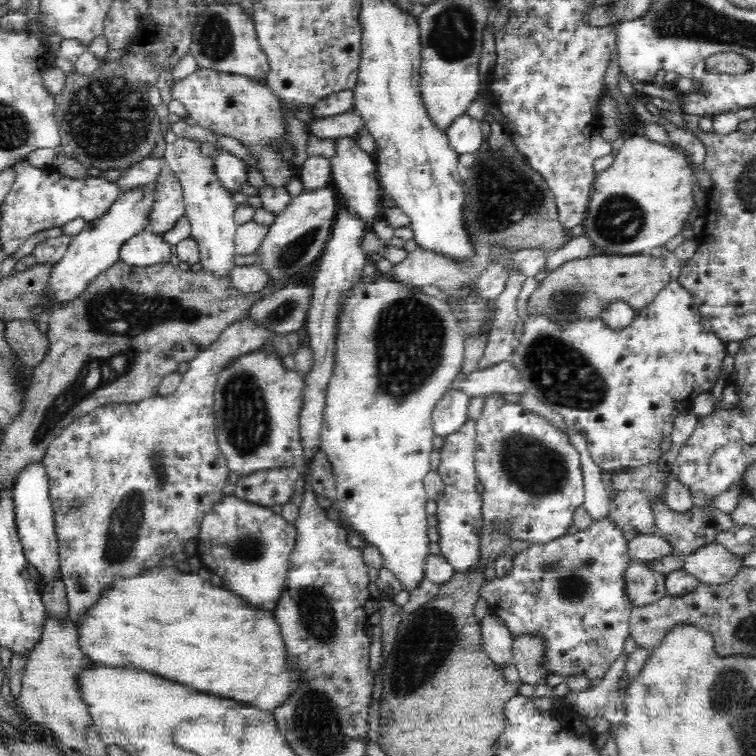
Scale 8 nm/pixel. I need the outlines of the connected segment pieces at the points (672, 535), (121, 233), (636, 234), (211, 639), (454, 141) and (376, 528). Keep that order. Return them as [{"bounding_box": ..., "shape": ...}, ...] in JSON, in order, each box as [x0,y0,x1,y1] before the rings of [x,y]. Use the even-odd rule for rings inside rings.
[{"bounding_box":[640,490,722,555],"shape":[[[645,490],[640,491],[652,509],[658,533],[673,546],[675,552],[679,550],[689,555],[700,546],[714,541],[712,534],[718,530],[710,526],[710,520],[722,512],[714,514],[714,507],[710,503],[694,504],[688,511],[680,513],[670,509],[662,495],[653,496]]]},{"bounding_box":[28,185,152,325],"shape":[[[152,185],[145,190],[145,193],[132,191],[125,192],[125,195],[121,194],[104,216],[90,222],[85,221],[83,229],[71,238],[71,244],[68,244],[62,258],[50,265],[50,276],[44,288],[44,298],[28,310],[28,322],[38,325],[40,320],[48,321],[56,309],[78,298],[98,275],[118,261],[120,246],[146,227],[148,222],[144,221],[144,212],[151,210],[151,206]]]},{"bounding_box":[583,135,693,256],"shape":[[[632,135],[615,154],[615,161],[606,170],[596,172],[586,206],[583,234],[592,243],[594,255],[628,256],[649,254],[656,246],[662,247],[670,238],[682,231],[692,209],[691,193],[693,173],[686,155],[679,149],[668,147],[645,136]]]},{"bounding_box":[76,566,296,710],"shape":[[[158,566],[140,572],[134,578],[106,582],[104,592],[94,604],[84,608],[76,618],[78,642],[84,660],[90,659],[108,666],[134,666],[176,680],[200,692],[248,702],[262,710],[273,710],[296,684],[288,682],[284,664],[284,646],[278,624],[268,614],[248,610],[240,600],[204,582],[193,573],[182,574],[172,566]]]},{"bounding_box":[445,114,484,156],"shape":[[[467,114],[456,118],[445,133],[452,150],[462,156],[462,154],[476,154],[484,142],[482,129],[478,120],[472,119]]]},{"bounding_box":[321,270,466,596],"shape":[[[376,270],[371,276],[363,276],[356,282],[350,282],[348,288],[340,292],[338,298],[337,330],[335,331],[334,344],[334,368],[327,387],[325,407],[323,414],[323,427],[321,430],[321,451],[327,455],[335,479],[336,494],[333,497],[334,508],[339,512],[342,521],[350,524],[365,544],[376,547],[382,557],[382,567],[394,575],[394,579],[400,583],[400,590],[409,596],[414,590],[418,590],[420,582],[425,578],[425,566],[428,555],[430,555],[430,542],[428,530],[428,518],[426,517],[426,502],[428,494],[424,488],[424,476],[431,470],[431,455],[434,452],[432,440],[434,440],[434,429],[432,415],[435,406],[442,400],[442,397],[451,390],[451,385],[456,375],[463,370],[463,363],[466,360],[466,335],[460,325],[456,313],[450,302],[443,297],[430,296],[422,291],[422,287],[410,286],[395,279],[393,273],[386,276]]]}]

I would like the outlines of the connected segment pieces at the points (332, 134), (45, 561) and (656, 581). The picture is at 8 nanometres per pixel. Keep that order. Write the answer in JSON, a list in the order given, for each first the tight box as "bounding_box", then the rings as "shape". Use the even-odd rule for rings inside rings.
[{"bounding_box":[306,109,365,140],"shape":[[[356,109],[348,110],[345,114],[332,116],[329,118],[314,120],[307,126],[306,134],[309,138],[318,140],[335,139],[340,136],[359,137],[365,134],[362,120]]]},{"bounding_box":[14,461,60,584],"shape":[[[29,461],[20,469],[14,481],[14,500],[18,534],[24,545],[28,562],[41,573],[43,584],[60,576],[59,542],[52,499],[49,495],[49,480],[43,461]]]},{"bounding_box":[624,559,668,610],"shape":[[[629,559],[624,579],[624,597],[630,603],[630,610],[652,604],[668,595],[667,575],[651,567],[648,560]]]}]

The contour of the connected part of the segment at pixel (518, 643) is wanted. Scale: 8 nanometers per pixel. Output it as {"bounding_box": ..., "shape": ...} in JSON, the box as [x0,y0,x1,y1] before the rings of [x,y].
{"bounding_box":[512,632,550,685],"shape":[[[520,632],[512,635],[512,662],[517,666],[519,679],[534,685],[550,674],[547,667],[547,640],[539,632]]]}

